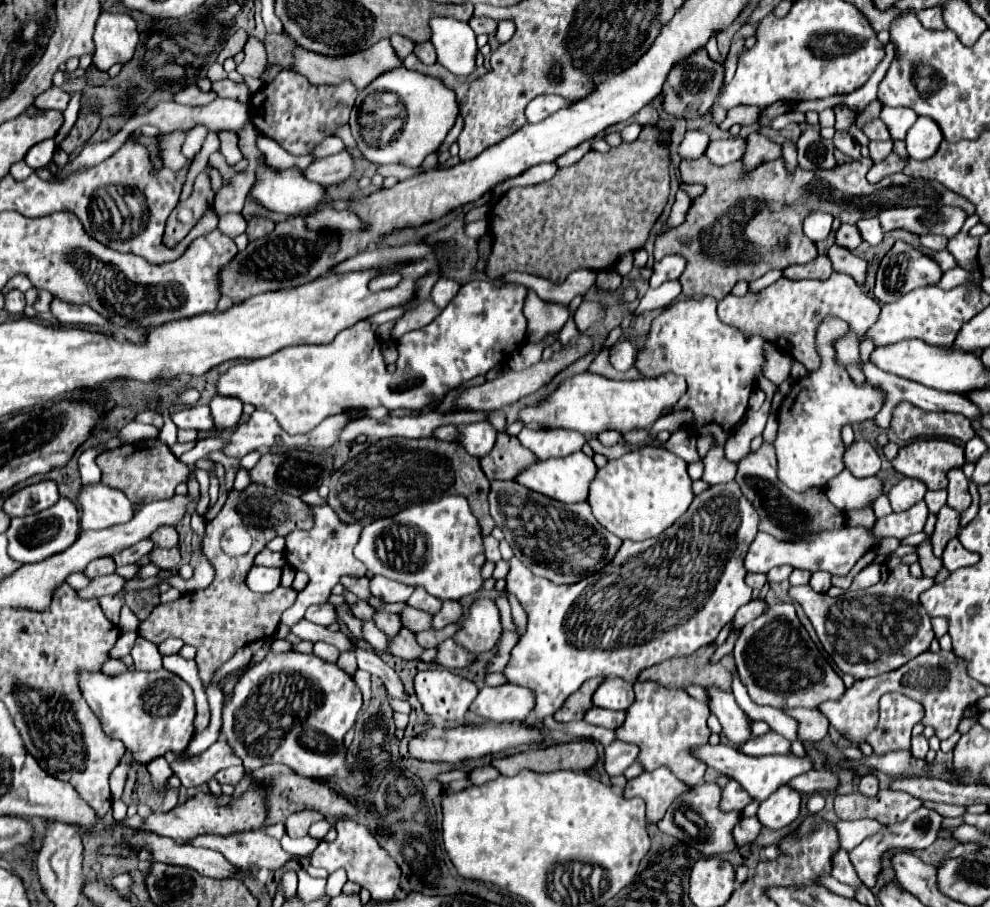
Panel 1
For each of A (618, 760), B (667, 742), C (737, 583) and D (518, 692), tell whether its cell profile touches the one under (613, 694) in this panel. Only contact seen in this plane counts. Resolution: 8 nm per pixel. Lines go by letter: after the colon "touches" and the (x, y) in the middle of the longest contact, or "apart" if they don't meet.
A: apart
B: touches (632, 698)
C: touches (620, 679)
D: apart

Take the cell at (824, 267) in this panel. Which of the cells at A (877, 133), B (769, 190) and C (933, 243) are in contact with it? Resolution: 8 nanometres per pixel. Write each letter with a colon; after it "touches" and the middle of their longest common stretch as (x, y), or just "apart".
A: apart
B: touches (800, 264)
C: apart

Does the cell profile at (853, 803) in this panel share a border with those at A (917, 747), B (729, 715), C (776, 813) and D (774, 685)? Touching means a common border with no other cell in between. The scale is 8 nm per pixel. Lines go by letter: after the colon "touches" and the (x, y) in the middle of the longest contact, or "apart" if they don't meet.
A: apart
B: apart
C: apart
D: apart

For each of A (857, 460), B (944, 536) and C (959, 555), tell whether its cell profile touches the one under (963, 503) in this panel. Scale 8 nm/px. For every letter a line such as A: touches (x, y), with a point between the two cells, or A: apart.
A: apart
B: touches (953, 508)
C: apart

